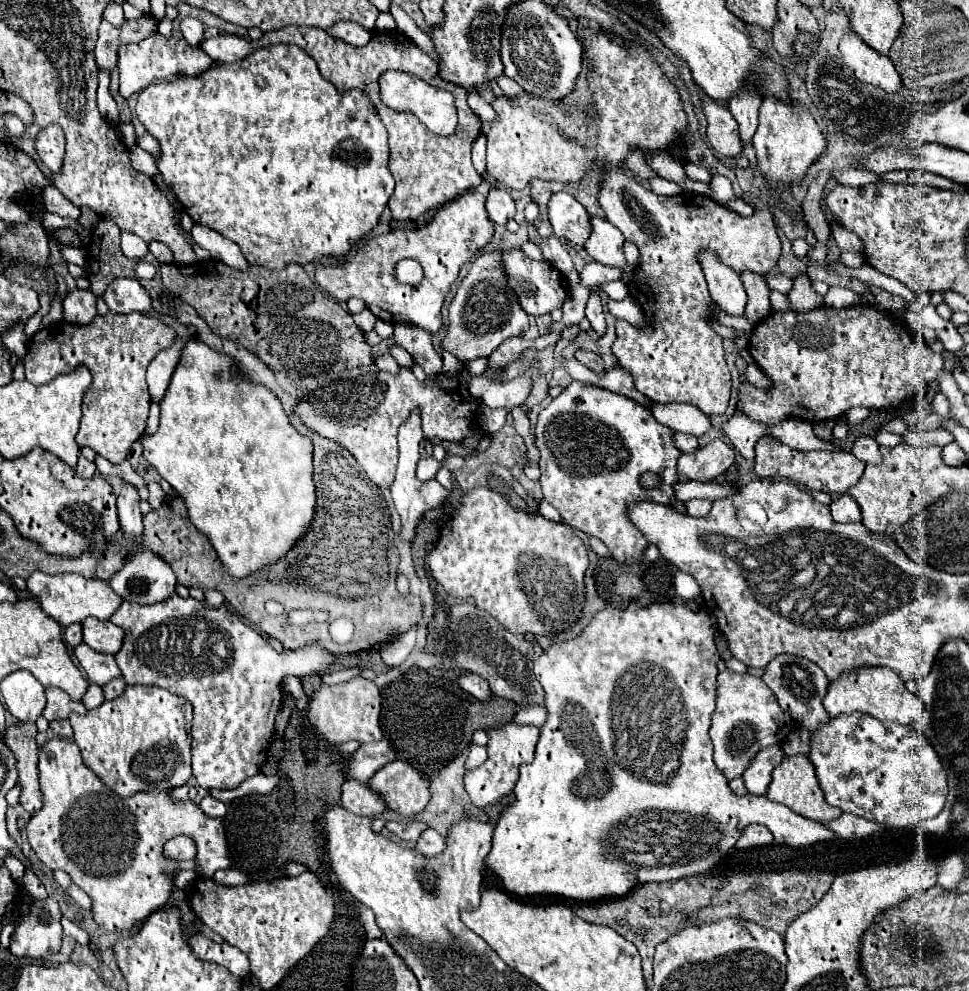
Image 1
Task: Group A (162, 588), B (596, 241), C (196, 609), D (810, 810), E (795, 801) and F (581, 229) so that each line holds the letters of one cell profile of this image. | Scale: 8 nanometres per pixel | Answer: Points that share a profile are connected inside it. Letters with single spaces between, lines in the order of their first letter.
A
B
C
D E
F

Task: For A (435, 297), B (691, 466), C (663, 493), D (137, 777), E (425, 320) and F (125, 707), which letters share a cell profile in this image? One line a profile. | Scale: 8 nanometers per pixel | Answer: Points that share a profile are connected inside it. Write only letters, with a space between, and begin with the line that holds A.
A E
B
C
D F

